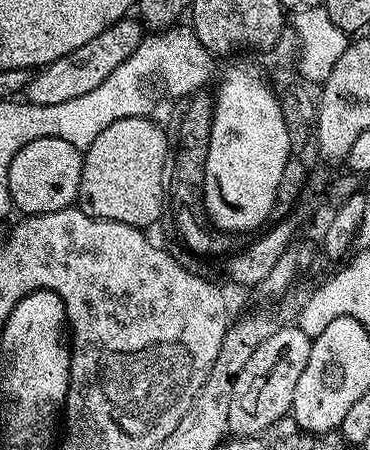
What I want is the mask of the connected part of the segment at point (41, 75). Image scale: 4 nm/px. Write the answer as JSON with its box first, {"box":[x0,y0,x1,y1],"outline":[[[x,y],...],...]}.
{"box":[26,16,144,107],"outline":[[[134,16],[122,17],[117,23],[101,31],[97,39],[89,39],[85,47],[77,47],[77,51],[69,51],[69,55],[42,66],[27,84],[26,100],[41,107],[50,107],[53,103],[77,99],[77,95],[86,95],[88,91],[93,91],[93,87],[97,87],[97,83],[105,83],[105,79],[109,79],[109,74],[115,68],[121,67],[121,63],[125,63],[125,59],[129,59],[133,51],[137,51],[144,36],[144,26]]]}

